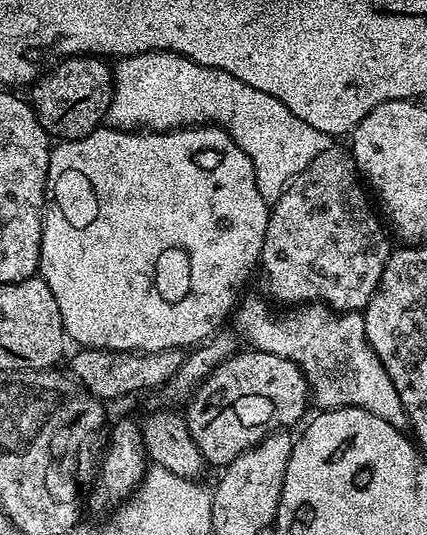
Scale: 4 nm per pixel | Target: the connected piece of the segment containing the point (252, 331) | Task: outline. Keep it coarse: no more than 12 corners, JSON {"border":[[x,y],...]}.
{"border":[[239,300],[249,348],[295,361],[317,408],[408,427],[358,311],[271,315]]}

